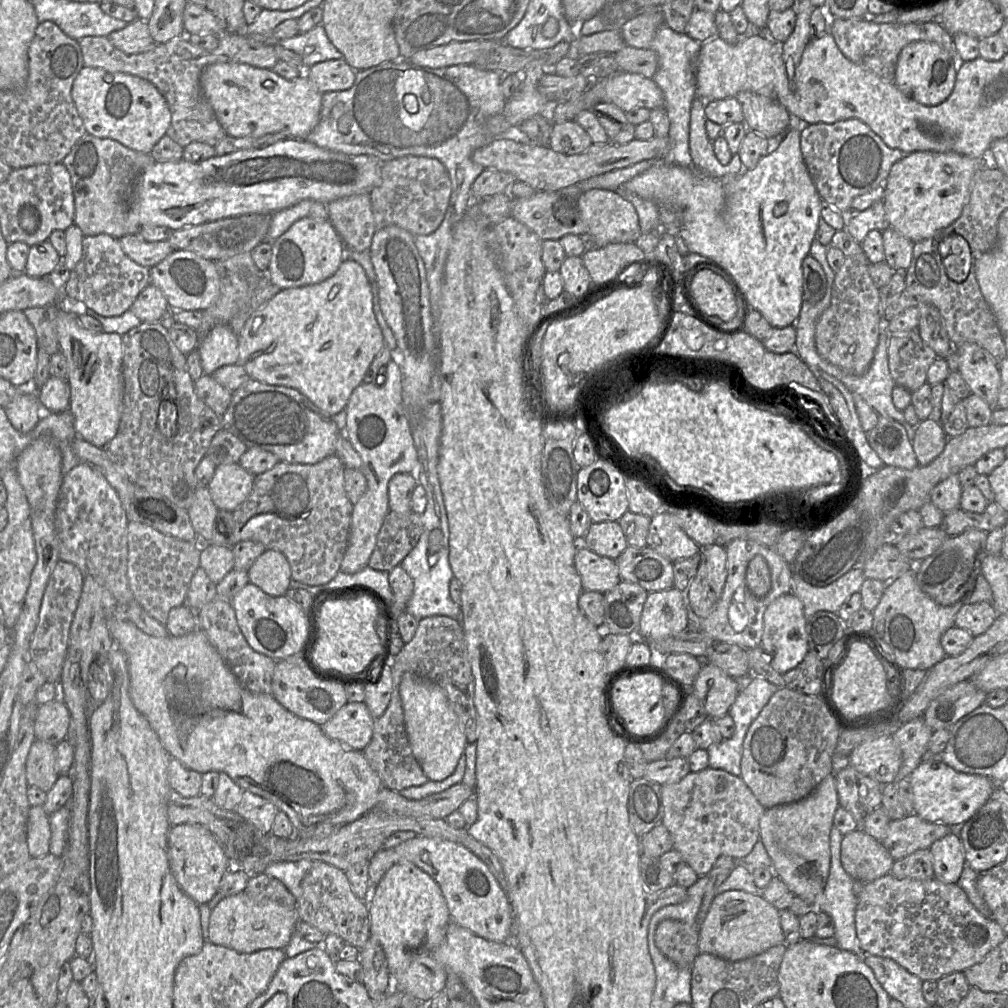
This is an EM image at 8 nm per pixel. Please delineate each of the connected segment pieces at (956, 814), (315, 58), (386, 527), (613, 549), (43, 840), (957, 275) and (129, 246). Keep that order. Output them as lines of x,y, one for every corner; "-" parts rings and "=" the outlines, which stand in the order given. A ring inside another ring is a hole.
941,761
921,762
909,776
914,794
915,814
928,822
939,822
952,828
961,827
987,802
995,790
994,783
981,775
957,772
=
322,23
306,33
283,39
279,44
301,55
304,69
326,60
343,59
343,54
328,39
=
411,511
386,515
368,562
375,570
390,572
417,545
423,532
422,515
=
618,521
593,523
579,545
584,545
599,556
616,560
628,547
=
41,805
31,806
27,821
27,845
32,858
49,853
51,838
49,815
=
951,234
940,241
939,254
949,279
963,282
971,266
971,251
967,241
959,234
=
138,234
125,235
119,239
123,252
138,265
154,267
174,249
167,240
157,242
146,242

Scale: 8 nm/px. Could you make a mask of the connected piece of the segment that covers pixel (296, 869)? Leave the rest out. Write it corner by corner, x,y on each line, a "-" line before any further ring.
302,859
299,861
280,861
280,862
274,862
267,866
267,868
264,871
264,874
275,878
279,880
287,889
288,891
296,898
298,899
302,894
302,887
301,882
307,872
310,870
312,866
312,861
318,861
318,860
308,860
308,859

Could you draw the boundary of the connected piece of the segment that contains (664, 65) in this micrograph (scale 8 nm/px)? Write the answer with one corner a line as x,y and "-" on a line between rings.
666,24
659,27
650,45
658,56
658,69
652,78
664,95
664,109
670,122
669,145
663,160
667,164
694,168
689,149
690,109
696,95
696,59
701,49
699,42
685,33
677,33

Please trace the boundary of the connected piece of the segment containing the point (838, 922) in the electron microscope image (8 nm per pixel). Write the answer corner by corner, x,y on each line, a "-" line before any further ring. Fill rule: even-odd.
833,826
830,832
830,869
824,891
816,903
818,911
828,914
834,923
834,937
837,946
841,950
862,955
860,944
856,934
855,911
857,905
857,882
855,882
844,870
841,863
841,843
843,834

